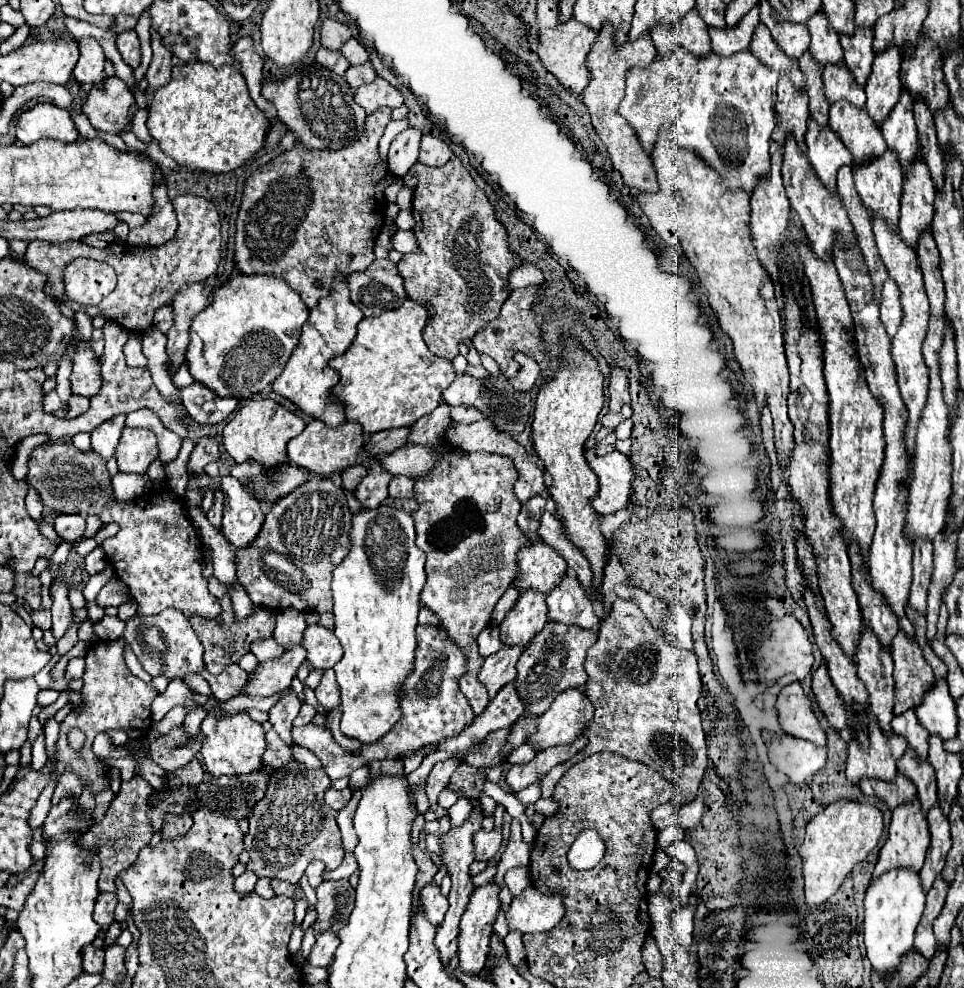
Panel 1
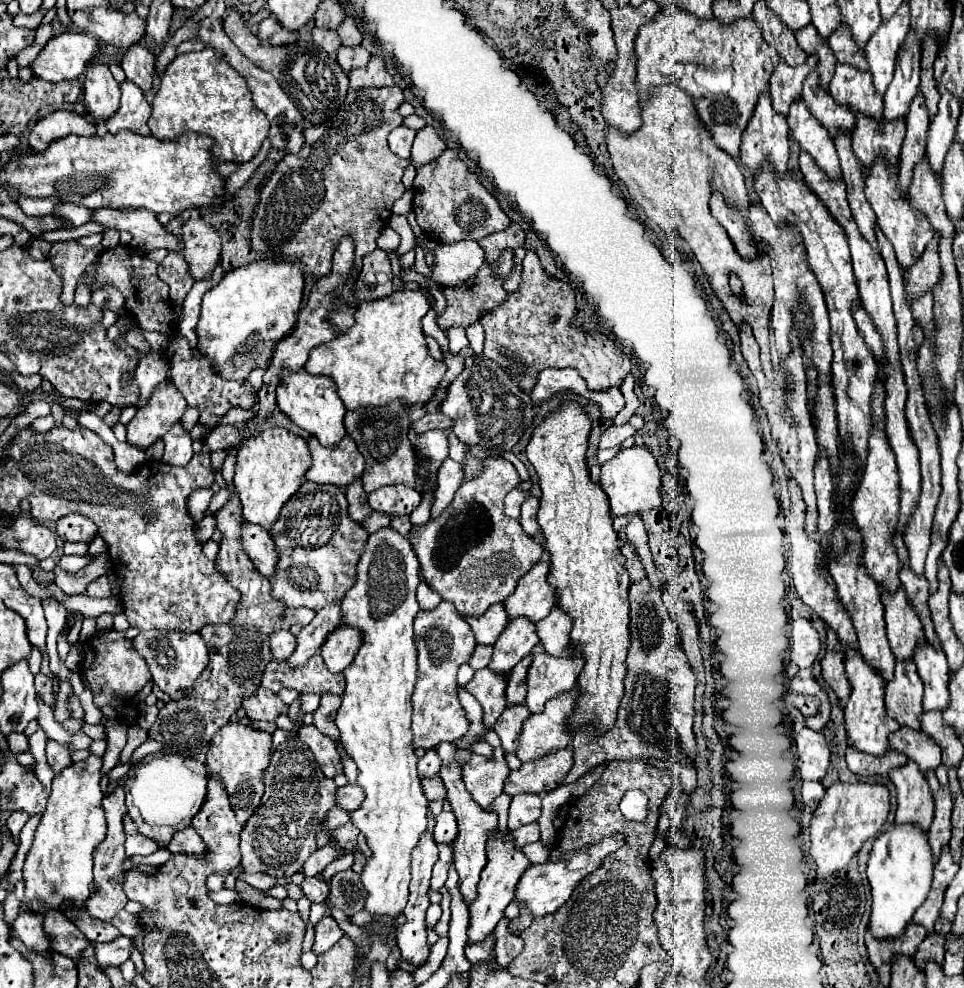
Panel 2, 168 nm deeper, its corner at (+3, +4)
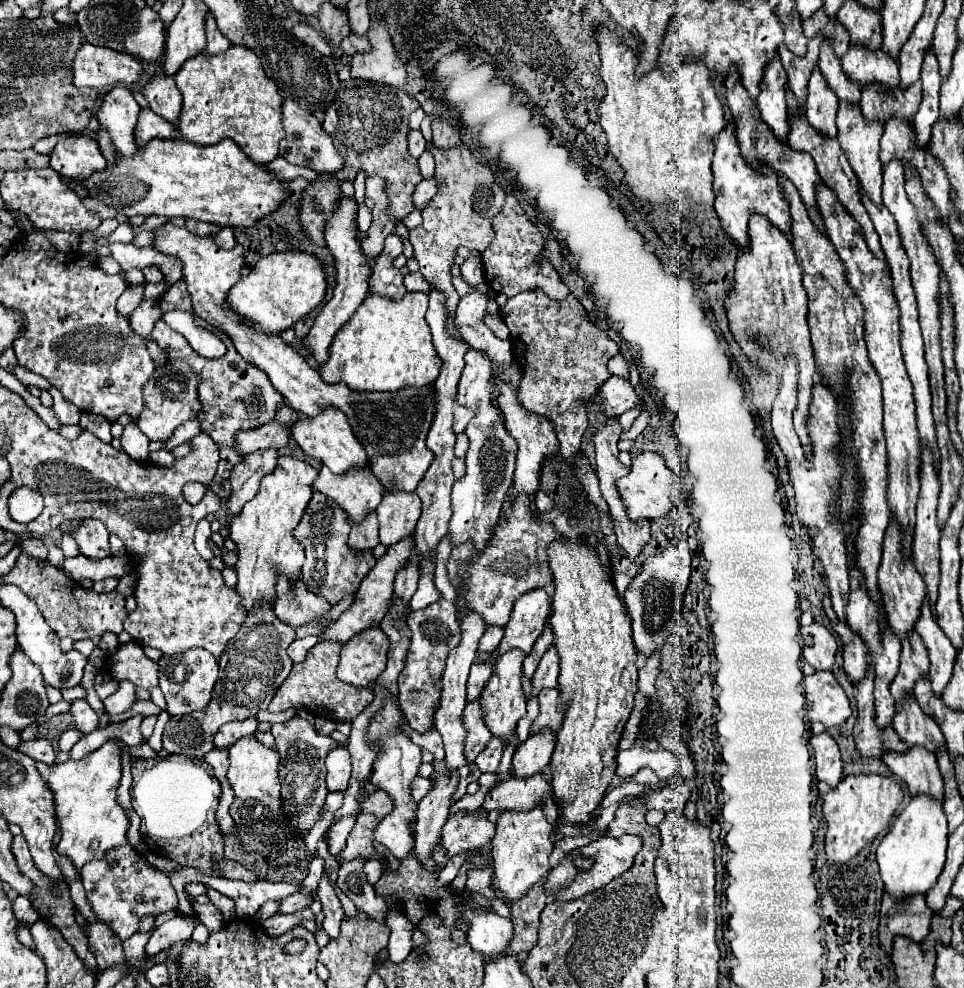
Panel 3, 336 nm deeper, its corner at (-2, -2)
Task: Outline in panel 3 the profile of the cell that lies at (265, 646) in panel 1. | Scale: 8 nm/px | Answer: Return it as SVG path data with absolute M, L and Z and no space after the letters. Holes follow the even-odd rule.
M303 637L303 639L295 639L289 647L287 647L287 655L291 657L291 661L303 661L305 655L309 653L309 649L317 643L317 637Z

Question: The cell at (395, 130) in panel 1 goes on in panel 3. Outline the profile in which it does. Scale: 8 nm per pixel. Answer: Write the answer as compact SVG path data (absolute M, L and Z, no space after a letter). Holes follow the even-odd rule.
M457 145L457 147L447 149L447 151L435 149L435 147L427 147L427 149L435 157L433 179L437 181L437 193L421 213L423 225L409 233L411 245L489 245L489 241L493 241L493 225L491 225L493 217L499 215L503 201L505 201L505 191L497 185L491 169L481 165L471 155L471 151L463 145Z

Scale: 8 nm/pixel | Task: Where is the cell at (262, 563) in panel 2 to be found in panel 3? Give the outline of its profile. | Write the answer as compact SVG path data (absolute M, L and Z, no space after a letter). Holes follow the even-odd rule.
M285 575L277 577L277 599L275 599L275 615L287 621L293 627L299 627L311 621L317 615L329 611L327 601L323 597L309 593L301 579L287 579Z

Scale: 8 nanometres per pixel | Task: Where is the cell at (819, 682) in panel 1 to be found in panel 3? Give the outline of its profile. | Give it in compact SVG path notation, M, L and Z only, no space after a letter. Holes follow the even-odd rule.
M823 583L819 585L819 593L823 597L823 609L825 609L825 613L827 613L829 621L831 621L831 627L833 627L833 631L839 635L839 639L843 643L843 671L849 677L849 681L853 685L857 685L867 673L865 645L863 645L861 637L849 629L847 623L837 619L833 607L831 607L831 601L827 601L827 589L823 589Z

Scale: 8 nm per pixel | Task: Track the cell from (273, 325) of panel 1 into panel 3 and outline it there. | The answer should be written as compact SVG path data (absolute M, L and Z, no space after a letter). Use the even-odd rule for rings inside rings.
M299 251L271 253L261 257L251 273L231 287L223 305L237 313L243 325L267 335L281 335L323 301L325 287L323 267L313 255Z

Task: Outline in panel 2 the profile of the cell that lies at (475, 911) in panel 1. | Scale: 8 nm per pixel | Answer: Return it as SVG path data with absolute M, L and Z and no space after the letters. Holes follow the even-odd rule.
M506 829L504 833L494 831L494 835L490 835L490 841L486 847L488 847L488 863L480 875L478 897L470 905L470 927L468 927L468 941L470 943L480 943L486 935L490 935L494 931L494 927L498 925L498 921L504 915L506 905L510 901L514 901L514 887L518 885L518 879L522 877L526 867L532 865L530 859L524 855L524 851L516 849L516 845L512 843L510 829Z

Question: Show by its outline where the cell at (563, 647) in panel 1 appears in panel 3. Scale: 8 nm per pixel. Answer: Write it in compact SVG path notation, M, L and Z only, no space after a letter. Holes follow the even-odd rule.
M541 689L537 695L539 701L539 717L533 721L531 733L537 733L543 727L551 727L557 731L561 727L561 721L565 717L563 711L559 711L559 701L561 701L561 689Z

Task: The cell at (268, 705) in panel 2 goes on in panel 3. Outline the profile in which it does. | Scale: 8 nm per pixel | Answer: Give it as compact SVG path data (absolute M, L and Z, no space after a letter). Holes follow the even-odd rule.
M297 715L291 717L289 721L273 723L271 733L277 741L277 753L281 757L279 781L281 781L283 813L297 827L297 831L309 833L309 829L325 815L325 797L329 795L329 789L325 785L323 761L325 755L333 747L337 747L337 743L331 737L315 733L315 727Z

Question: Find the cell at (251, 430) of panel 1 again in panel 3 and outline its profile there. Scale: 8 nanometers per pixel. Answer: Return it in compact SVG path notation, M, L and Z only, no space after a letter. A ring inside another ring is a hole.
M285 455L277 459L275 471L267 473L261 479L261 487L257 491L257 495L247 501L247 505L241 509L239 517L235 517L235 521L231 521L231 537L237 543L237 555L239 561L235 563L235 571L237 571L237 585L235 589L239 591L241 599L243 599L243 607L247 611L253 609L255 601L275 601L275 581L277 575L283 573L287 577L299 577L299 569L303 567L305 555L303 555L303 547L299 545L299 541L291 535L291 531L295 529L295 525L299 523L299 517L303 515L303 509L307 507L307 501L311 499L311 483L317 477L317 469L293 455Z

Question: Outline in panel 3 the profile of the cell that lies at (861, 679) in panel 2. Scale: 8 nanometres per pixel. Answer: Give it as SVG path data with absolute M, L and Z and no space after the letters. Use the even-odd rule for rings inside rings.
M849 567L849 577L851 577L851 595L849 595L849 603L847 603L847 625L865 641L867 645L867 661L873 667L875 673L875 725L879 729L885 729L893 723L895 717L895 699L889 693L889 685L895 679L895 673L899 669L899 655L901 655L901 645L899 641L895 641L895 633L891 633L889 625L885 623L883 615L879 613L877 605L867 597L867 589L863 585L863 575L853 567Z

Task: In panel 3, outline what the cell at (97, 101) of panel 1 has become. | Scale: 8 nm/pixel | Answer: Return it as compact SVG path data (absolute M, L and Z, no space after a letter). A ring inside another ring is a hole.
M141 109L139 119L137 119L137 127L135 127L137 145L145 145L149 139L155 139L155 137L175 139L177 129L169 121L165 121L157 113L153 113L151 109Z

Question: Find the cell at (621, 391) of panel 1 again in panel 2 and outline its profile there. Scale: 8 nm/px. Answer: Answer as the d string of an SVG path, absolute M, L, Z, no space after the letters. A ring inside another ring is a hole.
M527 250L522 261L522 283L518 291L508 295L504 303L482 319L482 327L486 331L484 353L492 357L492 349L506 349L506 353L518 355L520 361L534 369L572 367L592 391L620 387L624 377L630 373L630 359L608 335L576 327L572 323L576 315L574 303L574 291L570 286L560 279L546 279L538 256Z

